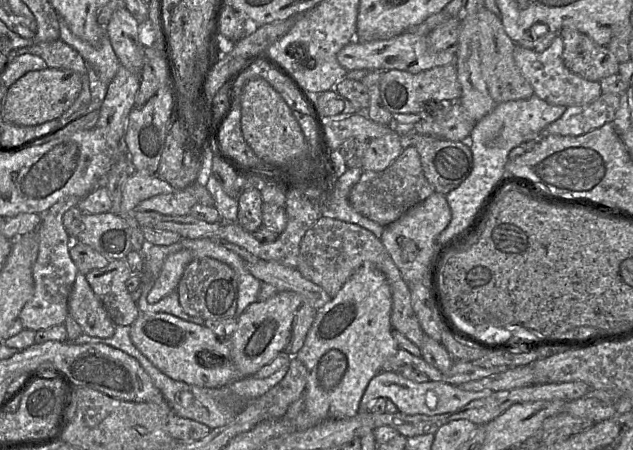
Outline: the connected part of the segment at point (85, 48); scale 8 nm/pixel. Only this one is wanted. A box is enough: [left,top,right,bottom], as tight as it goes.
[60,19,122,85]

